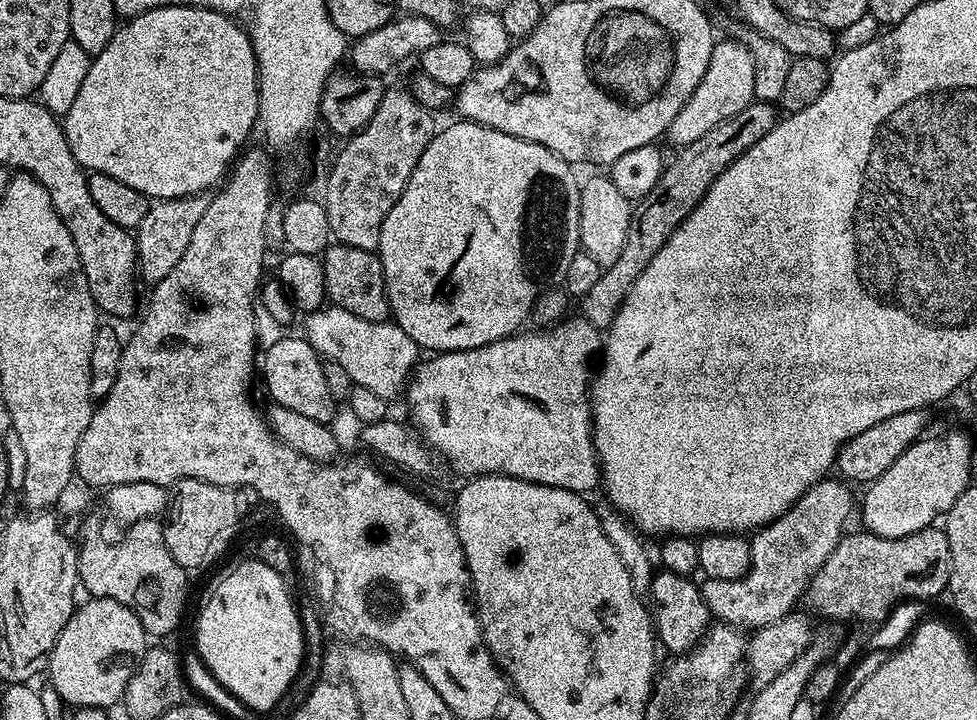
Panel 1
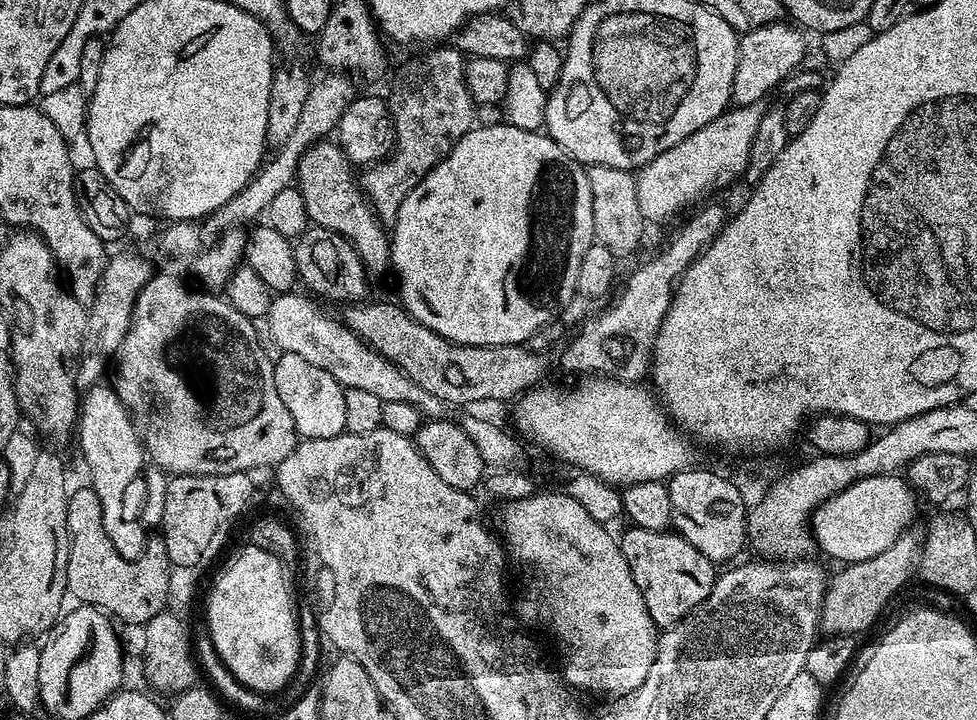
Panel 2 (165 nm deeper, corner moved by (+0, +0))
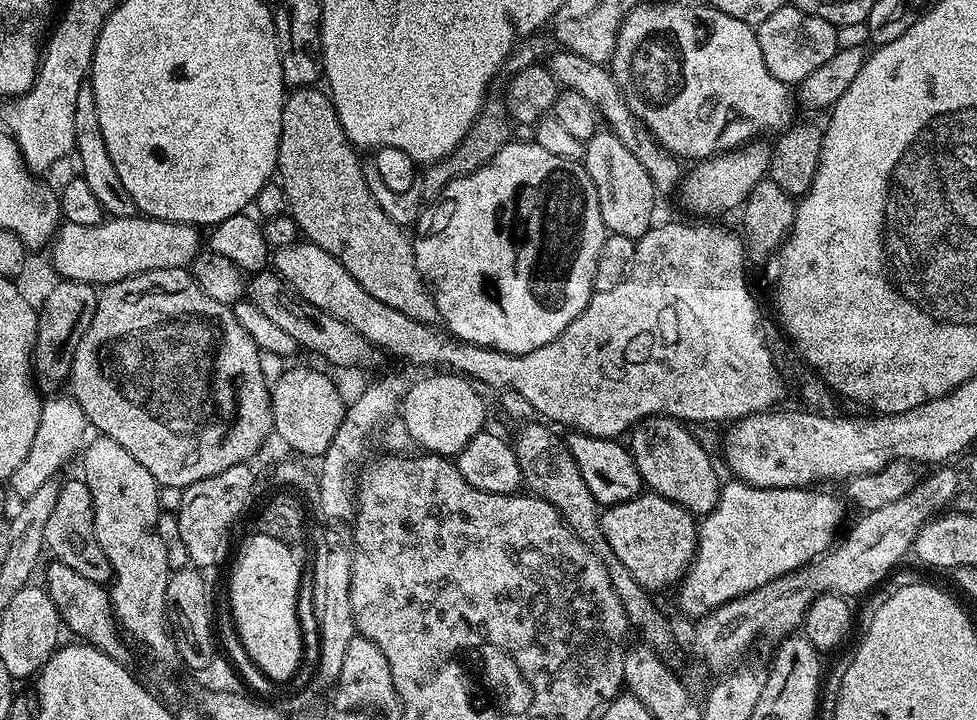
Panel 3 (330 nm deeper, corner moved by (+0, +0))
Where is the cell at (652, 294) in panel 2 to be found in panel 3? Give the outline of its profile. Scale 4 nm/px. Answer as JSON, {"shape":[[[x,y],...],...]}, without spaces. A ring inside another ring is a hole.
{"shape":[[[657,223],[646,235],[641,236],[636,241],[634,262],[626,279],[618,286],[614,286],[614,290],[596,292],[591,302],[586,306],[586,310],[582,310],[582,314],[578,314],[578,318],[574,318],[574,322],[570,322],[570,326],[566,326],[566,330],[562,330],[562,334],[558,334],[558,338],[554,338],[554,342],[546,342],[546,346],[542,346],[538,350],[530,350],[521,356],[511,356],[509,352],[499,352],[493,348],[483,348],[477,344],[467,344],[465,340],[458,340],[439,327],[418,322],[414,318],[402,314],[402,310],[394,310],[394,306],[386,306],[386,302],[378,302],[378,298],[374,298],[374,294],[366,294],[366,290],[362,290],[362,286],[358,286],[356,279],[346,270],[346,266],[342,266],[342,262],[338,262],[338,258],[326,254],[326,250],[322,250],[317,244],[303,243],[295,242],[284,247],[277,247],[274,252],[274,271],[301,298],[314,306],[318,306],[320,310],[326,310],[326,314],[346,322],[348,326],[358,330],[358,334],[362,334],[364,338],[371,341],[379,349],[386,348],[396,356],[405,356],[414,364],[440,364],[436,366],[443,366],[453,373],[475,378],[481,385],[489,384],[492,388],[498,388],[497,390],[512,389],[517,391],[518,394],[522,394],[523,398],[526,398],[526,401],[530,402],[536,414],[545,416],[543,417],[545,421],[551,422],[553,425],[569,424],[569,429],[584,432],[587,436],[620,438],[623,437],[624,431],[627,433],[633,426],[647,420],[650,416],[671,416],[681,422],[691,422],[693,425],[704,424],[707,420],[712,424],[718,423],[719,420],[735,422],[744,419],[746,416],[752,416],[755,412],[767,412],[775,409],[779,405],[776,403],[784,396],[784,380],[780,377],[775,362],[772,361],[771,350],[764,345],[763,334],[760,333],[760,308],[756,305],[751,290],[748,289],[747,278],[744,277],[746,245],[737,233],[735,236],[730,229],[719,228],[716,224]]]}

